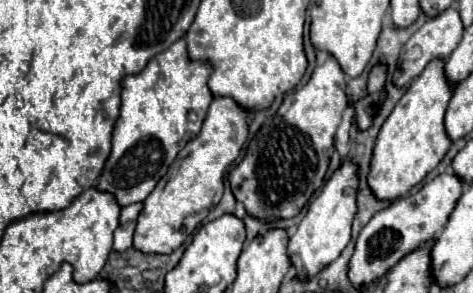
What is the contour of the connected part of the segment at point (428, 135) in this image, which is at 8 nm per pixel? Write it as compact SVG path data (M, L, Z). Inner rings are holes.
M432 60L428 68L410 84L404 96L394 106L392 114L382 124L368 170L368 188L376 200L396 200L416 184L420 184L428 172L432 172L440 160L444 158L446 150L450 148L450 138L444 130L444 114L448 102L452 98L452 84L444 74L444 60Z

